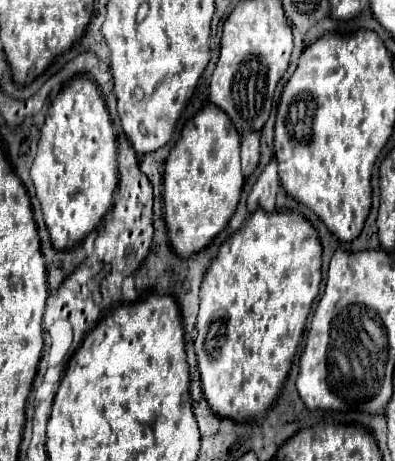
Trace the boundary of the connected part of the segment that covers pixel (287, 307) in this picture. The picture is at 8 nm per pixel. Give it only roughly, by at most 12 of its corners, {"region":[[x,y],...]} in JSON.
{"region":[[256,209],[202,281],[216,415],[272,407],[322,279],[302,213]]}

